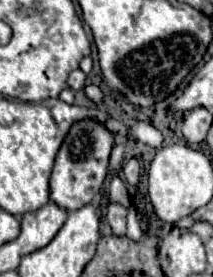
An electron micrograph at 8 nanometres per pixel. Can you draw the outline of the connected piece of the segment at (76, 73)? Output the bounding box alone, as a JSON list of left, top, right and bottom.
[67,68,86,91]

